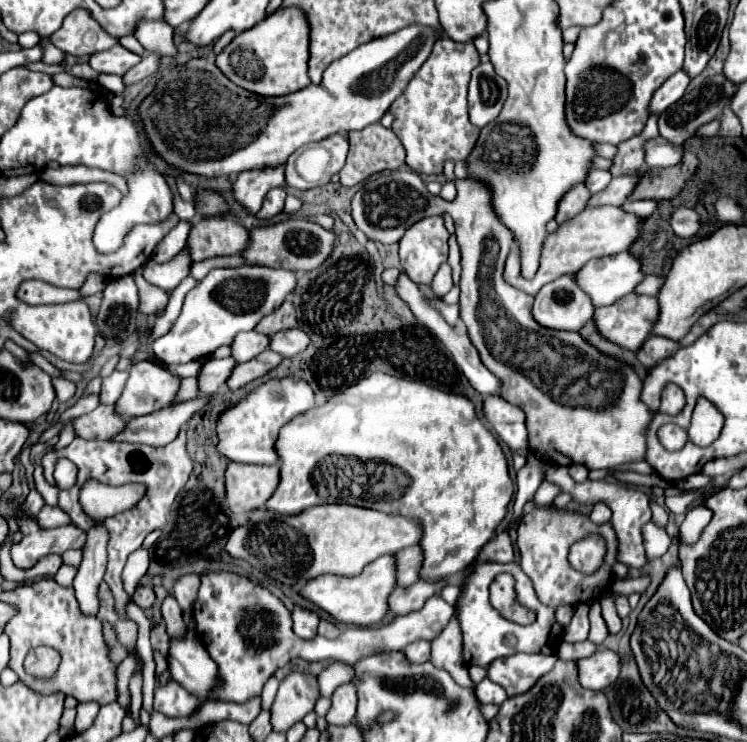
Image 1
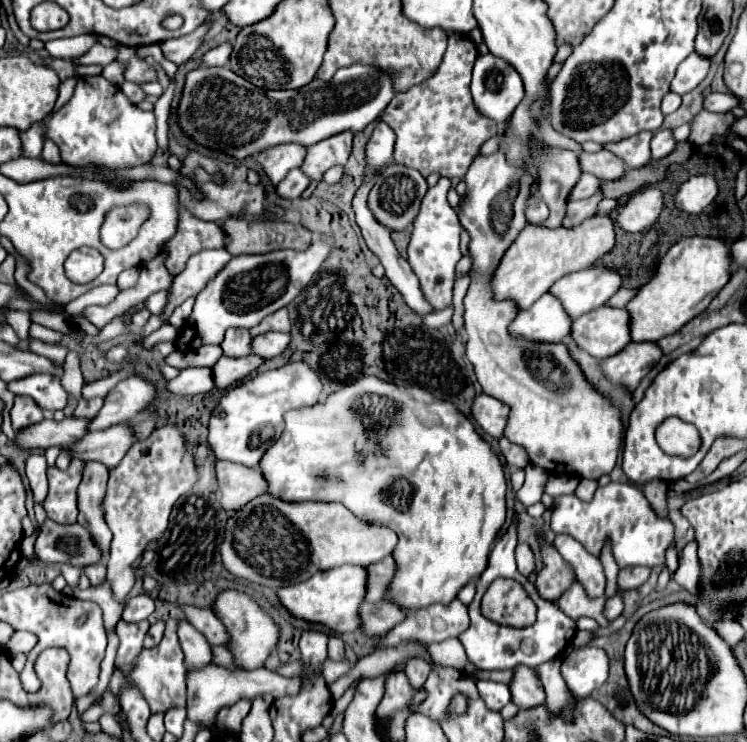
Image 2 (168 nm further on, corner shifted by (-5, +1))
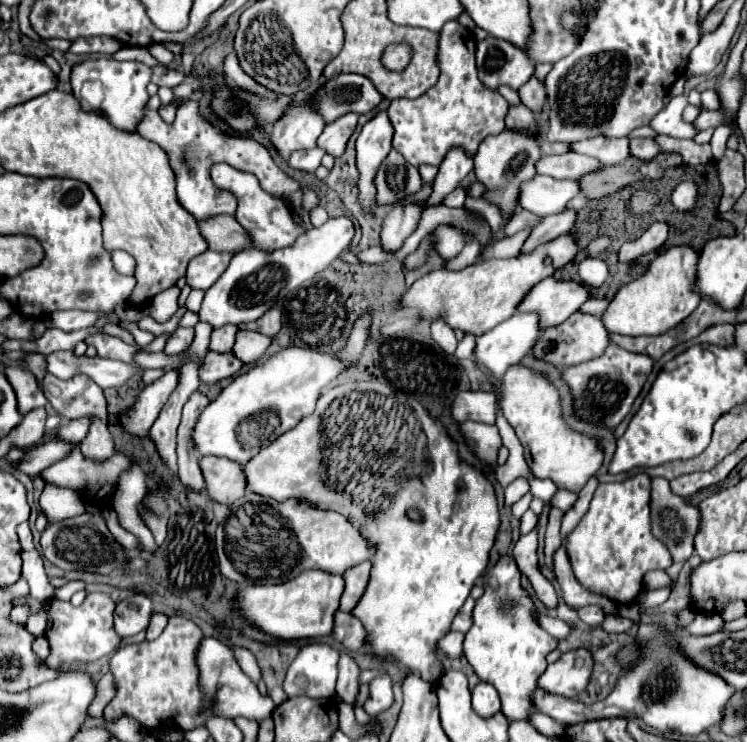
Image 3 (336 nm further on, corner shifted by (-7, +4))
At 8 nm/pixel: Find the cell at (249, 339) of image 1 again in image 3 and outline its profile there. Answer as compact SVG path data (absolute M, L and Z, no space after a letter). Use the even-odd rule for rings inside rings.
M226 324L222 328L212 330L210 334L210 350L214 352L230 352L234 346L234 336L236 336L238 328L234 324Z

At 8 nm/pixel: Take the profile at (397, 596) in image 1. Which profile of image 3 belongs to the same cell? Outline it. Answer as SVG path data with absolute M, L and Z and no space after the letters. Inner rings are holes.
M336 612L334 614L334 640L338 640L344 650L356 652L364 650L366 646L366 630L362 630L362 624L350 616L350 612Z

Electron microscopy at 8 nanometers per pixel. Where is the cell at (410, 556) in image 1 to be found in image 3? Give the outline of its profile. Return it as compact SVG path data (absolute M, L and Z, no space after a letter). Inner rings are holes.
M370 560L362 562L354 568L348 568L342 576L344 576L344 592L342 592L342 600L340 600L338 610L350 612L356 606L362 592L366 590L368 576L370 576Z

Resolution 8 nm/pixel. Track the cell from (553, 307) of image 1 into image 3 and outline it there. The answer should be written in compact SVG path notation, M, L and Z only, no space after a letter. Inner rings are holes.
M514 314L510 320L504 320L502 324L494 326L492 330L484 332L482 336L476 338L476 348L474 348L474 362L478 368L488 370L490 374L500 374L502 368L502 376L506 374L506 370L514 364L518 364L524 356L528 356L532 352L534 342L538 340L538 336L542 334L540 326L538 326L538 316L536 314Z

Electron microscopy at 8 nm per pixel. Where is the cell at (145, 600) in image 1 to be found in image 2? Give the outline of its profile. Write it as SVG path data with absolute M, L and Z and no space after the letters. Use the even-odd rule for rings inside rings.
M140 593L128 601L122 615L124 615L124 621L138 623L138 621L148 619L152 611L154 611L154 599L148 593Z

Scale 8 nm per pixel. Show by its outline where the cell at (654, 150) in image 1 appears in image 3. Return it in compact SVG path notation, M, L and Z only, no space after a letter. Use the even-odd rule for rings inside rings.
M594 136L594 138L590 138L590 140L582 140L582 142L570 144L570 150L578 152L578 154L594 156L594 158L596 158L600 164L604 164L604 166L618 164L618 162L626 160L626 156L630 156L628 138Z

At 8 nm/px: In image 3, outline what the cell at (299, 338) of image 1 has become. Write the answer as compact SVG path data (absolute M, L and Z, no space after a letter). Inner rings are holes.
M238 330L232 354L242 360L244 364L254 364L264 350L270 346L270 338L260 334L260 332L252 332L252 330Z

